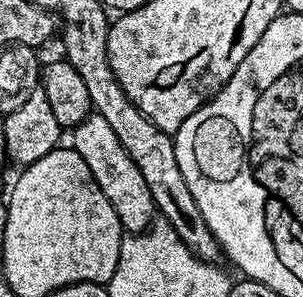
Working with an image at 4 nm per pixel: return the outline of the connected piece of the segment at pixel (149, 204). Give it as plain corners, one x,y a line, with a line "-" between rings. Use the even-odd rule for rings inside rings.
95,114
87,116
77,128
71,129
71,147
90,166
90,174
94,174
94,182
106,194
110,206
114,206
114,214
118,214
121,229
125,233
143,232
157,219
158,213
154,198
150,198
150,189
142,179
138,166
134,166
134,158
126,154
126,146
118,142
114,129
106,123
106,118

